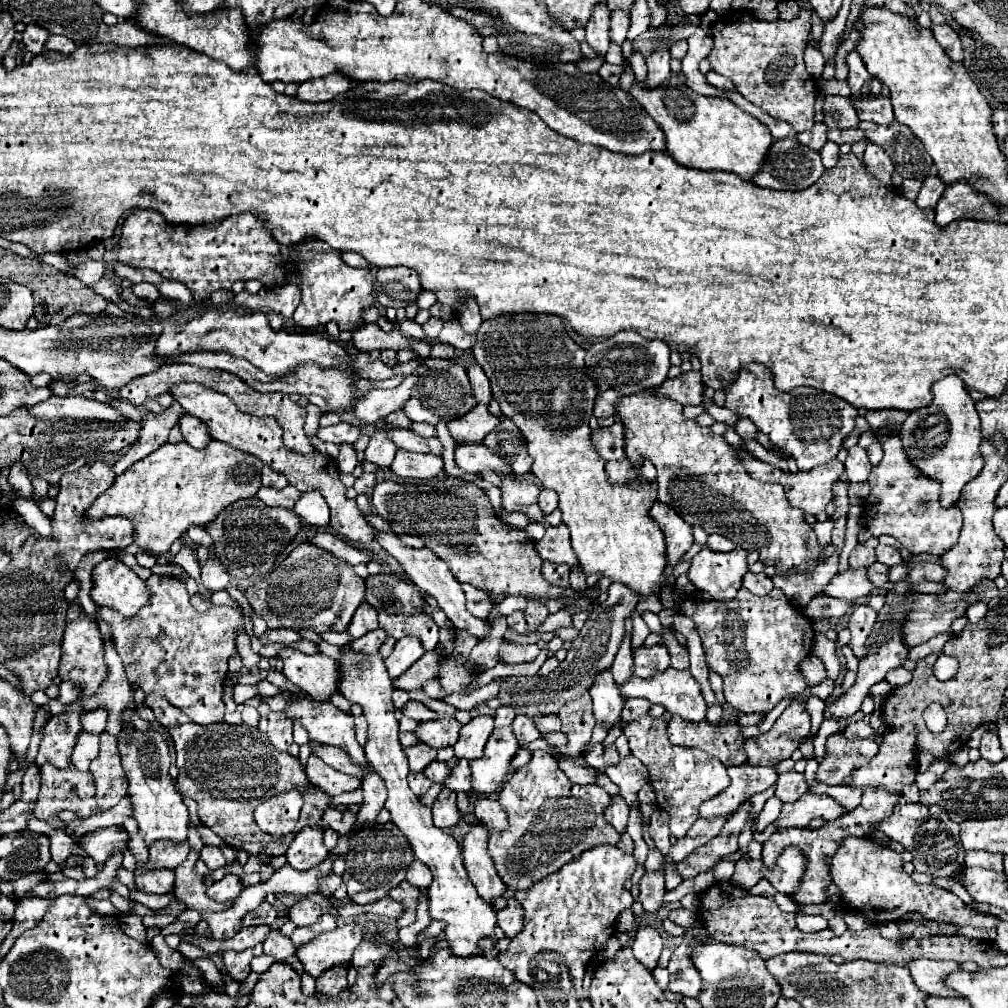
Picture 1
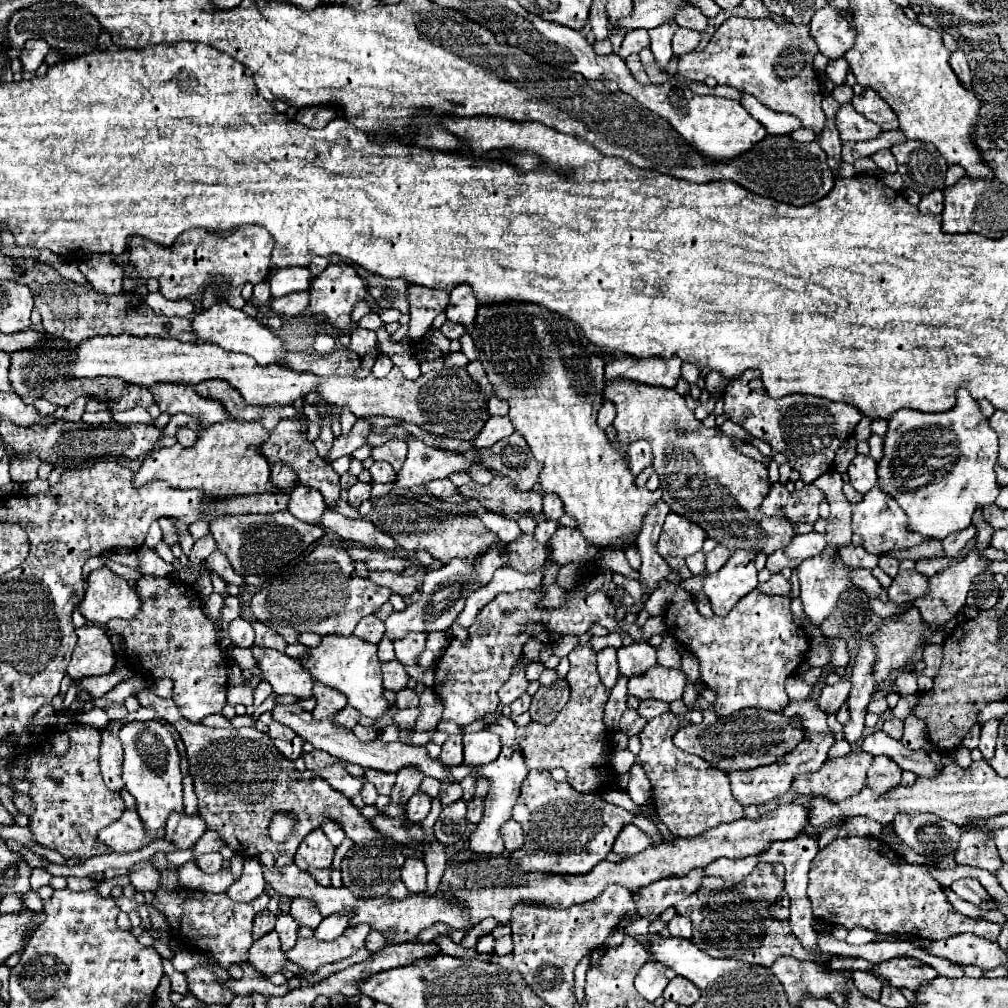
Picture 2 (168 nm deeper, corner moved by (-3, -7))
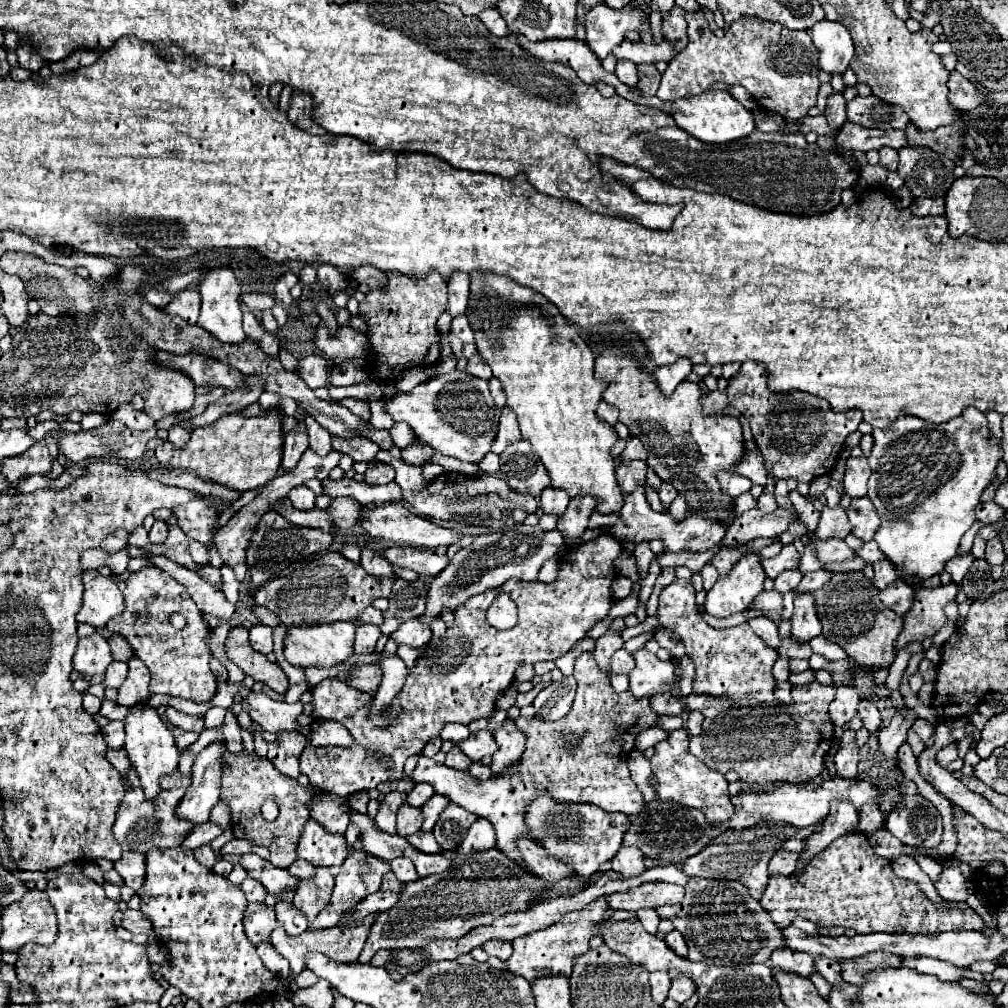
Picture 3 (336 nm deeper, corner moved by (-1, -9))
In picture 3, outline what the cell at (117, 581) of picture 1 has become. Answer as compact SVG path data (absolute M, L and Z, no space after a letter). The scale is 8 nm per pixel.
M83 571L83 583L83 607L77 613L77 621L103 629L111 617L123 613L123 595L117 583L99 575L99 571Z

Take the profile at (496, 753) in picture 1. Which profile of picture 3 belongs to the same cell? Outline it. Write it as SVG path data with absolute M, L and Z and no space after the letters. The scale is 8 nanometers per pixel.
M479 817L467 831L461 847L457 849L459 853L469 853L469 851L481 851L481 849L491 849L495 847L495 831L487 819Z

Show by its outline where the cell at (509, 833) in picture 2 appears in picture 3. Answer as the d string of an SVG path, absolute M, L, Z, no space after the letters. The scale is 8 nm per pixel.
M527 835L523 839L519 839L519 853L523 855L523 867L529 869L529 873L533 873L533 875L543 877L547 883L573 875L573 871L569 867L565 867L561 861L551 857L543 847L539 847L531 839L527 839Z

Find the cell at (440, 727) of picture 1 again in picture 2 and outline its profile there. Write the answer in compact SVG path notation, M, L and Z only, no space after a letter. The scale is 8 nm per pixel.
M449 735L439 759L447 767L463 765L463 735Z

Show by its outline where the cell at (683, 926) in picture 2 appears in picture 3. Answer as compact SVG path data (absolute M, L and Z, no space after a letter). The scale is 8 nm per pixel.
M673 929L671 933L667 933L667 935L665 935L665 941L667 941L667 945L669 945L677 955L687 957L687 943L685 943L683 935L681 935L677 929Z

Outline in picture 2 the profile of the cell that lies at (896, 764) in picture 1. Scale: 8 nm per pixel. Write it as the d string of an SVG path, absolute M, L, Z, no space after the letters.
M909 715L905 719L905 733L903 733L901 743L907 749L923 749L927 739L929 737L927 737L927 725L925 725L925 721L915 717L915 715Z

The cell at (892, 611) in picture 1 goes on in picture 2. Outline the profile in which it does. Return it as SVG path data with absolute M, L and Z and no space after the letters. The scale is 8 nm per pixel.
M805 731L805 741L801 741L785 759L773 763L773 765L767 765L767 767L761 767L761 769L751 769L751 771L733 771L729 773L729 780L731 784L731 791L733 791L733 797L741 803L741 805L761 805L769 799L775 799L783 793L789 791L791 787L791 781L801 775L801 773L813 773L817 771L825 761L827 761L827 751L829 747L833 745L833 733L811 733L811 731Z

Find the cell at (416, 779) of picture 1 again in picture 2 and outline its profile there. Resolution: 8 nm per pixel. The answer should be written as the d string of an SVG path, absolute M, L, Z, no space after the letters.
M417 793L409 799L405 813L407 813L409 821L421 823L427 817L429 809L431 809L431 797L425 797L425 793Z

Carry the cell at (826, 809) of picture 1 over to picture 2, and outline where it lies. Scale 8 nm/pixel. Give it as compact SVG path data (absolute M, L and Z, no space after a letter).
M783 803L783 805L777 805L773 811L763 813L759 819L743 817L727 825L713 827L697 837L683 837L683 839L677 837L669 843L653 845L643 853L627 857L619 863L611 863L605 859L601 861L601 865L595 865L587 875L581 875L581 877L561 875L561 873L553 875L553 873L541 873L541 871L537 873L523 871L519 865L511 861L511 855L507 851L503 851L501 855L483 855L483 853L473 853L469 849L461 849L459 853L453 853L449 857L443 881L433 895L427 895L425 891L409 893L409 897L403 901L397 901L391 897L357 899L345 887L339 887L339 889L321 887L307 871L301 871L295 863L287 867L273 867L273 869L263 867L263 877L279 897L289 897L289 899L315 897L323 917L349 911L353 913L351 925L369 923L373 929L381 931L387 937L387 943L413 943L417 941L417 935L423 929L439 921L459 931L469 931L487 917L493 917L499 925L509 925L513 907L519 903L567 909L571 905L595 899L611 883L623 885L627 889L635 889L635 887L651 885L665 877L685 877L695 867L705 867L719 857L743 859L749 855L757 855L763 849L767 849L773 841L789 841L797 837L797 833L801 833L805 825L807 825L805 807L797 803Z

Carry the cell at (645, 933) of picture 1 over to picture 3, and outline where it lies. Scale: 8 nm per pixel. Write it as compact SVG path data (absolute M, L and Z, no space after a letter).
M651 973L649 975L649 985L651 985L651 997L657 1005L663 1005L663 1001L667 999L667 991L671 985L671 977L669 973Z

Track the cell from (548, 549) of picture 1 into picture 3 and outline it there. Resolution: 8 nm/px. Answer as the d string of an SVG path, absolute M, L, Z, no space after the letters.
M581 495L577 499L569 501L567 511L559 517L557 531L563 535L567 547L577 547L581 545L581 535L587 529L587 519L595 509L595 499L591 495Z

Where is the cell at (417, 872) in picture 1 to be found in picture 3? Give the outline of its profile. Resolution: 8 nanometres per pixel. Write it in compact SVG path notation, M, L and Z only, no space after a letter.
M399 857L399 859L393 859L391 861L391 871L395 873L395 877L401 881L401 883L409 883L409 881L415 881L419 875L415 871L415 865L411 863L411 859L405 859L405 857Z

